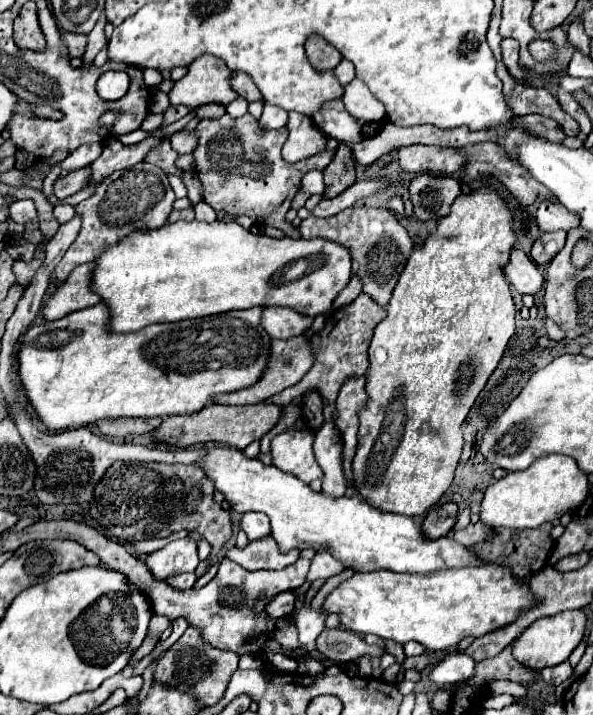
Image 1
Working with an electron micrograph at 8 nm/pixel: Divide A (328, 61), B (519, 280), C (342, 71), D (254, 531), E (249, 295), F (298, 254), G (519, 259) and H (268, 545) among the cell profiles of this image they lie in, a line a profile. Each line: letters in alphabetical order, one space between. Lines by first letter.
A
B G
C
D
E F
H

